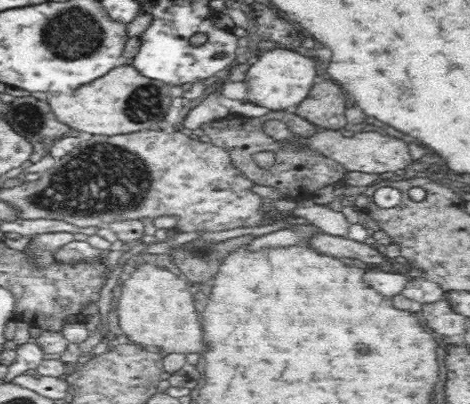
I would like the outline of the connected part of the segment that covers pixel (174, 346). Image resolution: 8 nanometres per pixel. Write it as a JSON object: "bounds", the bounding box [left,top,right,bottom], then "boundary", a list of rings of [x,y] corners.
{"bounds":[115,263,203,353],"boundary":[[[149,263],[137,264],[137,267],[121,281],[121,285],[119,284],[119,297],[115,305],[119,329],[132,341],[132,345],[148,346],[167,353],[203,353],[200,309],[193,305],[193,295],[188,290],[189,286],[190,282],[183,275],[175,275],[168,269]]]}

